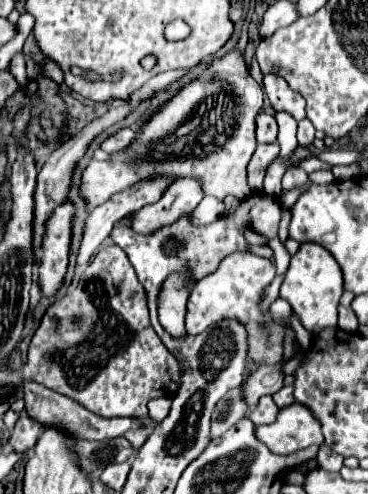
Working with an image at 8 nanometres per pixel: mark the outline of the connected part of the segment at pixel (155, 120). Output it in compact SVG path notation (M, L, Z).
M240 50L214 58L200 76L192 78L140 126L138 136L128 148L110 154L106 162L92 160L84 168L80 194L86 200L88 212L104 204L112 194L156 176L196 178L206 196L224 200L232 194L238 200L246 200L252 196L252 188L246 182L246 166L256 150L254 120L262 100L264 92L250 76Z

